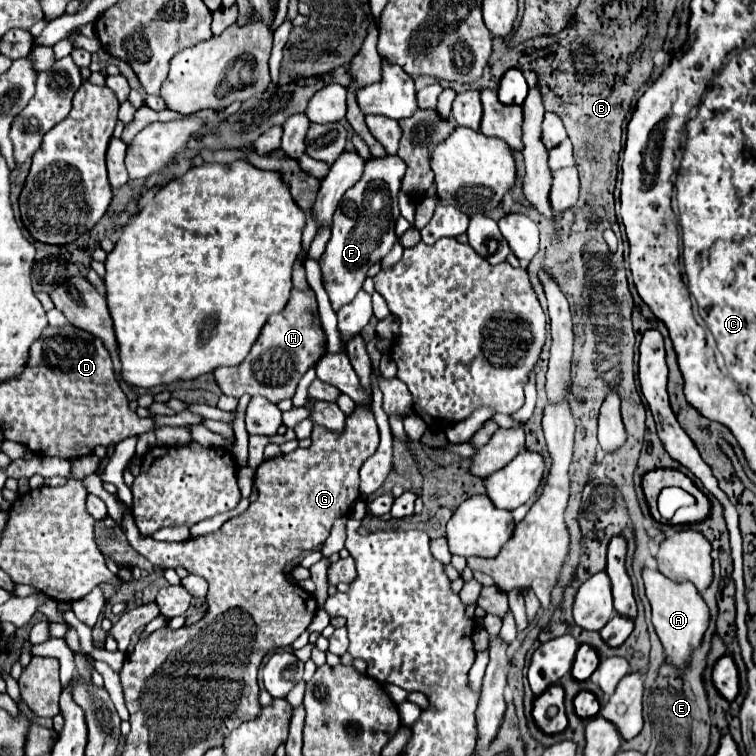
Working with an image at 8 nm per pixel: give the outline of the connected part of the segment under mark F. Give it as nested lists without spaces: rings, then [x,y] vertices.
[[[398,155],[370,157],[366,159],[360,181],[350,187],[338,203],[338,209],[334,213],[332,237],[318,261],[322,269],[322,285],[330,297],[334,311],[348,305],[356,297],[356,293],[362,289],[370,265],[386,257],[396,245],[394,225],[400,217],[398,191],[404,175],[406,163]]]

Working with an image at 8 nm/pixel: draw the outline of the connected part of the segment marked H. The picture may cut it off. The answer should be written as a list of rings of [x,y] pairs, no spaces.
[[[294,289],[292,295],[290,295],[288,305],[284,307],[284,311],[276,313],[274,317],[270,317],[270,321],[264,325],[264,329],[258,335],[256,343],[252,345],[252,351],[248,353],[248,357],[240,365],[236,365],[236,367],[218,367],[214,371],[214,377],[216,377],[222,393],[224,395],[232,395],[236,399],[242,397],[244,393],[248,393],[248,395],[262,395],[262,397],[266,397],[272,403],[280,403],[282,399],[290,399],[294,395],[302,375],[308,371],[308,367],[312,363],[316,363],[322,357],[322,353],[326,349],[326,337],[324,337],[322,325],[318,321],[316,309],[318,309],[318,305],[316,305],[316,297],[314,297],[312,291],[310,293],[302,293],[302,291]]]

